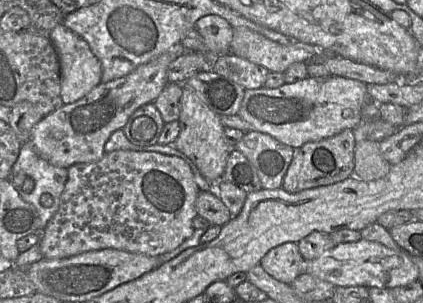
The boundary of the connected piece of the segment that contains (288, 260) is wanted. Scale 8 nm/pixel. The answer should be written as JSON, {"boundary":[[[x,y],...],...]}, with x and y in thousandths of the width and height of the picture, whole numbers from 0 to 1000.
{"boundary":[[[674,802],[636,825],[615,878],[648,921],[686,941],[719,898],[719,855],[700,802]]]}

